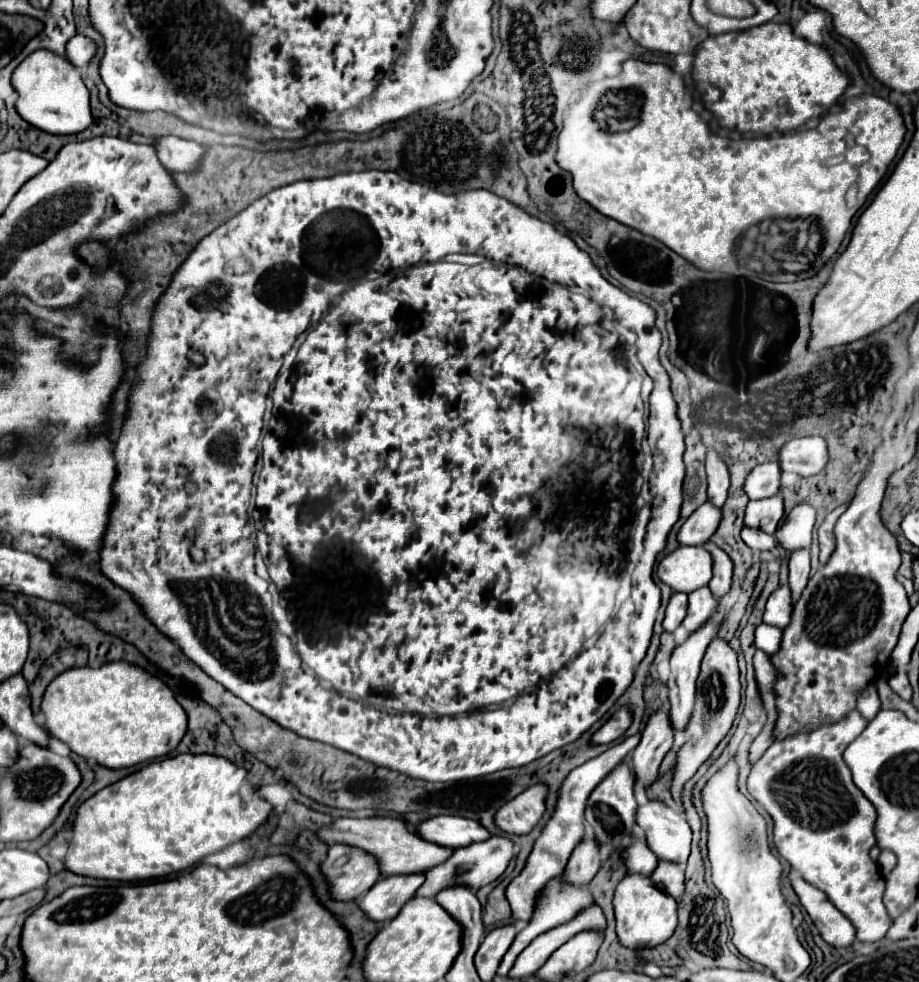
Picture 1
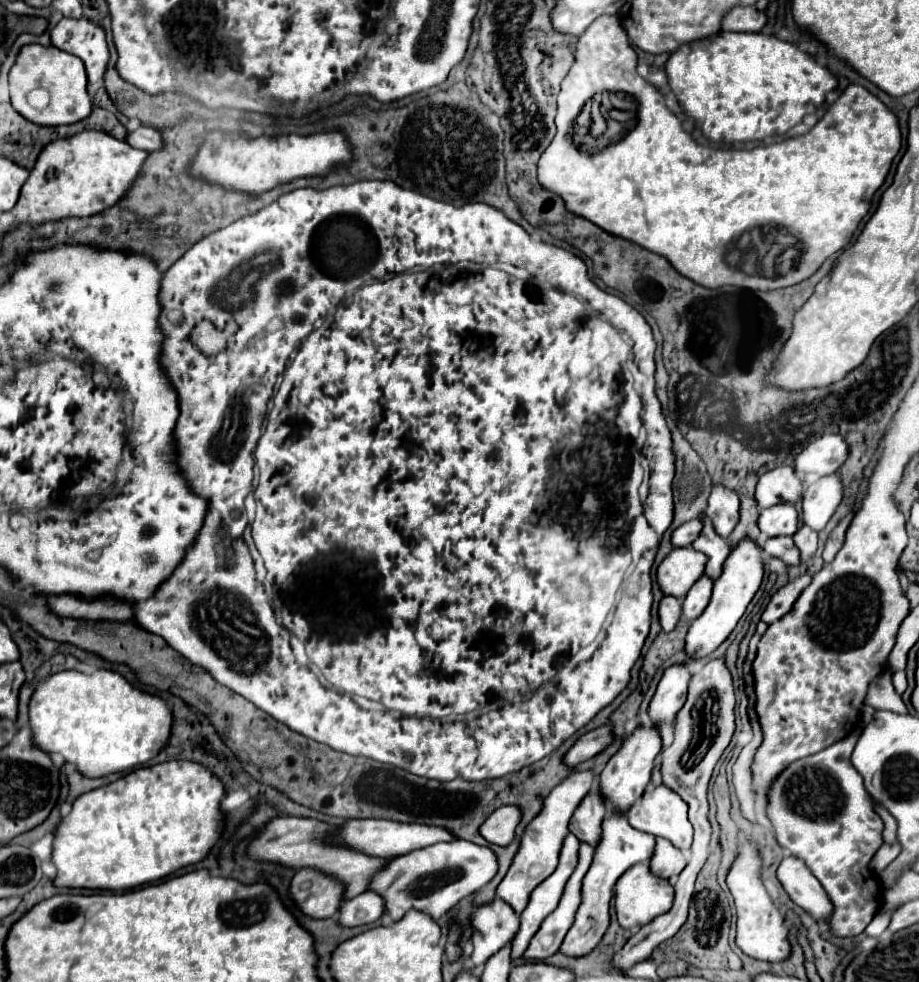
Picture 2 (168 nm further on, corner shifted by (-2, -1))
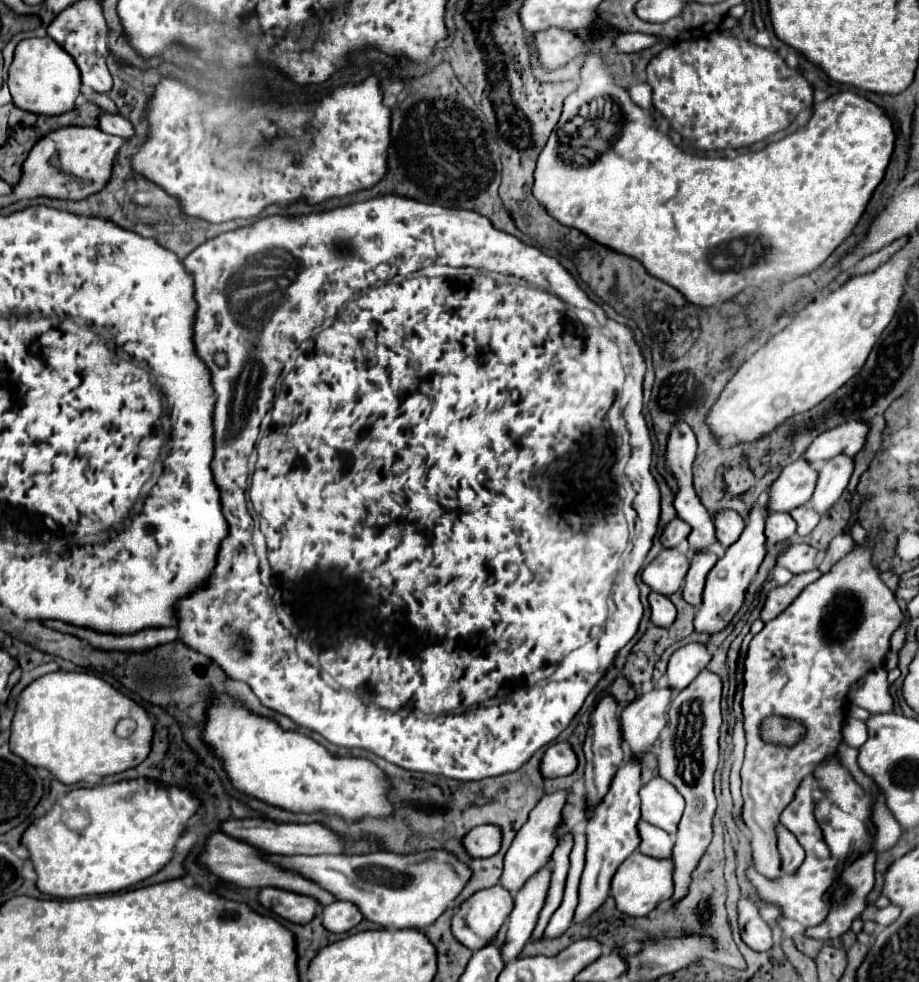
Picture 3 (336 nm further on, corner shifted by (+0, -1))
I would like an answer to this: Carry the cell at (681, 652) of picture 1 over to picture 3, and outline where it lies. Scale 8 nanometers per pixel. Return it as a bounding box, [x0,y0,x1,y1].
[694,500,768,632]

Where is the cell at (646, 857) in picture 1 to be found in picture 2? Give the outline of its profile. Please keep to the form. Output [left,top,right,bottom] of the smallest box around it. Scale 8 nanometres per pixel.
[560,816,656,958]

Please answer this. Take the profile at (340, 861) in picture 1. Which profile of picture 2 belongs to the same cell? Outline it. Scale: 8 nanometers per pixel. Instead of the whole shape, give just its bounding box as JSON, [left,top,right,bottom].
[290,868,342,918]

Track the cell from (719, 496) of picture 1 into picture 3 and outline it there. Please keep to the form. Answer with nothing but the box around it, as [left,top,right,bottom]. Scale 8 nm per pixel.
[714,510,746,548]

